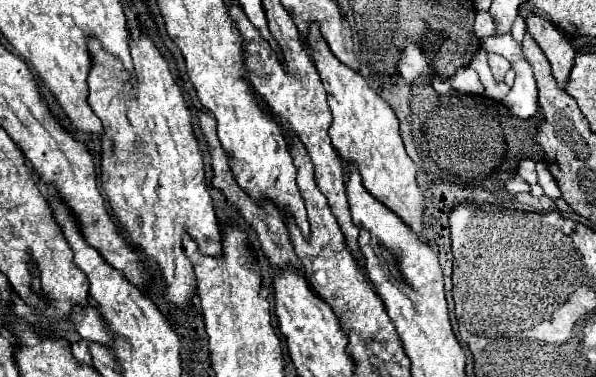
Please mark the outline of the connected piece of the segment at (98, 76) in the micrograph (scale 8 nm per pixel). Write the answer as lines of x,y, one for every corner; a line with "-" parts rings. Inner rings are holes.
140,31
140,37
130,37
128,45
134,71
126,71
114,55
102,49
100,41
88,41
92,57
88,103
104,129
104,137
100,137
102,187
132,243
160,267
166,299
176,305
188,305
194,281
190,261
182,249
182,235
190,233
204,255
218,257
222,253
220,227
206,187
202,153
192,131
192,115
166,59
146,31

